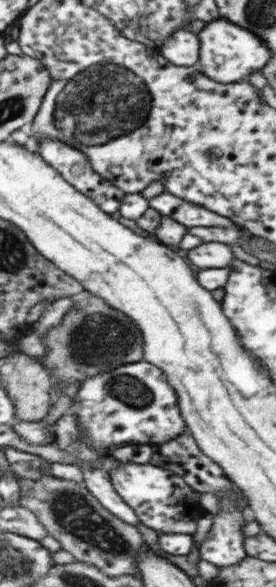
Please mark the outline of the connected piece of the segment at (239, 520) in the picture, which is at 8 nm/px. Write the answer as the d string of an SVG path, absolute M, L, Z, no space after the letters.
M221 490L219 496L221 512L213 515L211 529L200 546L200 558L218 566L239 564L247 555L243 546L243 525L250 515L243 509L240 500L246 500L243 492Z

